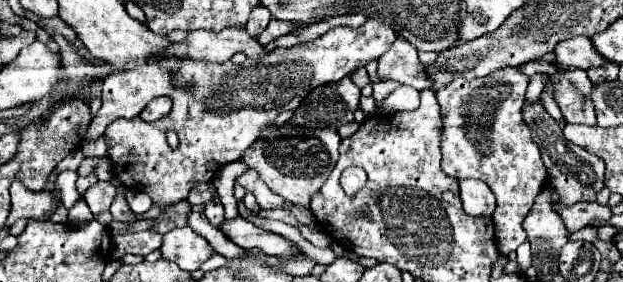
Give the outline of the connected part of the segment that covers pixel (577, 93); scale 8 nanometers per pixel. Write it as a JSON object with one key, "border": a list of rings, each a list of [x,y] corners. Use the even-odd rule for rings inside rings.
{"border":[[[571,68],[559,70],[557,74],[549,76],[549,88],[553,90],[553,98],[563,112],[565,122],[575,124],[597,124],[595,110],[591,104],[591,80],[587,78],[585,70]]]}

